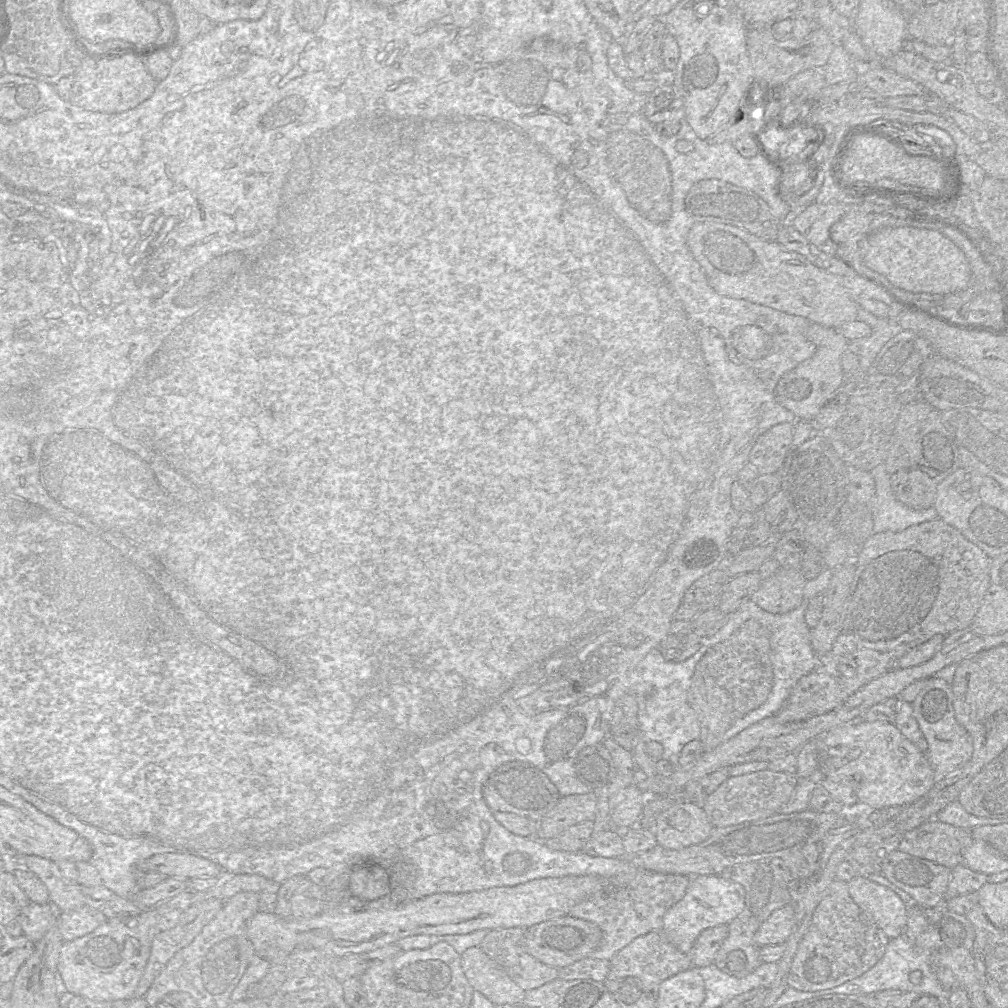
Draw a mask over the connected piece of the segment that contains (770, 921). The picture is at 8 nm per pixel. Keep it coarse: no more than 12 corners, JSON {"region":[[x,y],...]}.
{"region":[[793,905],[774,911],[755,933],[760,947],[784,944],[793,931]]}

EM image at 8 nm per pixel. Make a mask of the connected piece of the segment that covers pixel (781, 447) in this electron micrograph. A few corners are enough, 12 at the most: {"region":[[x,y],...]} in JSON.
{"region":[[795,423],[761,434],[748,465],[776,474],[790,451]]}

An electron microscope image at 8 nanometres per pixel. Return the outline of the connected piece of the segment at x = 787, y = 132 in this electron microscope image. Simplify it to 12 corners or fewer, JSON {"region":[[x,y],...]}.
{"region":[[768,128],[765,156],[800,163],[823,141],[820,129]]}

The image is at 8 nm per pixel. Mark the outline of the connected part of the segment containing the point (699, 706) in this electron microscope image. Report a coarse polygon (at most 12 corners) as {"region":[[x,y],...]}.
{"region":[[744,622],[696,665],[687,694],[703,752],[760,707],[770,633]]}

